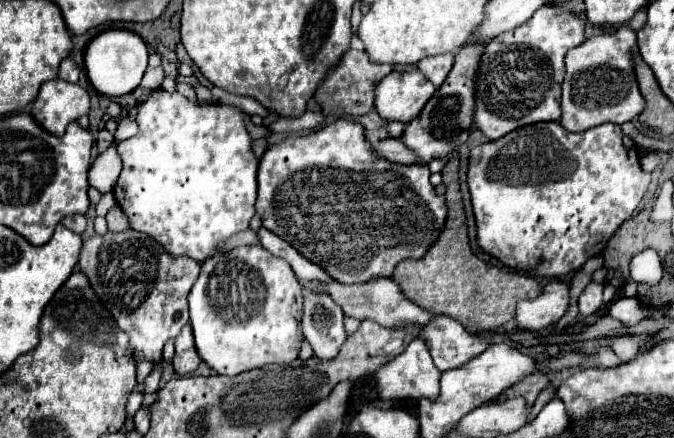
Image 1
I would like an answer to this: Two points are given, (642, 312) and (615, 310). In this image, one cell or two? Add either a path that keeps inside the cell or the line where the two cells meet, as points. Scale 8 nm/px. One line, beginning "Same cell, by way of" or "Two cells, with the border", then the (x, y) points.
Same cell, by way of (629, 314)

